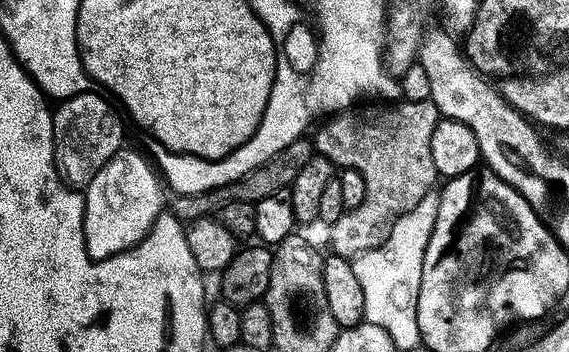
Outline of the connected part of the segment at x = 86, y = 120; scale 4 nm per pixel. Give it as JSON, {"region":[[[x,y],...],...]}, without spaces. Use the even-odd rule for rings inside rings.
{"region":[[[92,91],[71,97],[52,114],[55,165],[60,176],[75,189],[86,189],[104,165],[126,146],[122,114],[115,111],[116,106],[106,96],[103,98],[97,93]]]}

